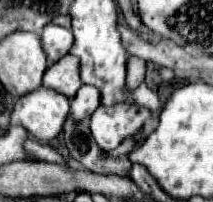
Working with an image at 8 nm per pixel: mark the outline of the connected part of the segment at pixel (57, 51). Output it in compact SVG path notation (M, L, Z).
M50 23L50 25L46 25L46 29L42 29L40 41L42 41L42 49L46 53L48 65L52 65L70 51L70 47L74 43L74 35L70 29Z

